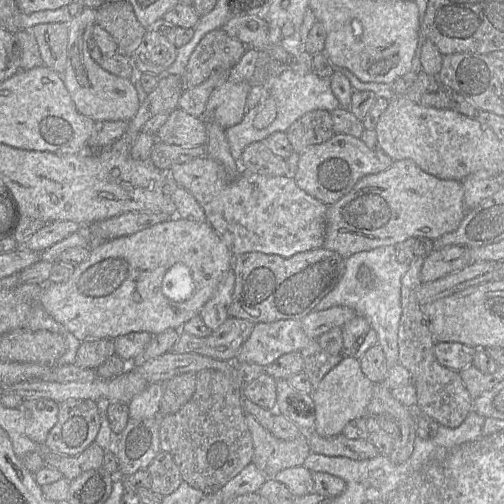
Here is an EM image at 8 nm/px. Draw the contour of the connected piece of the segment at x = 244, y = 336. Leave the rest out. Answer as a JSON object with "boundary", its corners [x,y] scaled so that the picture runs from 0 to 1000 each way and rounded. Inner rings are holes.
{"boundary":[[[452,629],[435,651],[409,669],[359,659],[337,698],[385,700],[464,718],[476,690],[496,669],[504,645],[490,635]]]}

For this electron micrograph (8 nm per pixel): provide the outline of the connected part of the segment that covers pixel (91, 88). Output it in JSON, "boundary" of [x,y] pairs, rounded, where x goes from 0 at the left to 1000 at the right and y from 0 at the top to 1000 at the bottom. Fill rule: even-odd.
{"boundary":[[[173,16],[135,48],[135,115],[133,133],[125,145],[127,167],[153,218],[187,240],[256,240],[278,212],[270,177],[256,155],[244,155],[206,139],[181,113],[175,79],[183,73],[190,48],[192,16]]]}

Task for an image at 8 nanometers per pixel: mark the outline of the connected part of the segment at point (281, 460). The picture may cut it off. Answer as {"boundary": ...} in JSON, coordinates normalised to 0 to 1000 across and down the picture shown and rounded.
{"boundary":[[[486,819],[486,839],[502,877],[500,917],[528,946],[544,946],[558,933],[601,925],[617,899],[607,859],[577,873],[556,873],[524,851],[498,823]]]}

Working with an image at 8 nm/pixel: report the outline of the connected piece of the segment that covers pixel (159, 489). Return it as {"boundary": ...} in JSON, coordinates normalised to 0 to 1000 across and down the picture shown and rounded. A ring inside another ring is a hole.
{"boundary":[[[317,895],[292,927],[300,944],[298,972],[323,986],[343,978],[363,954],[341,905]]]}

